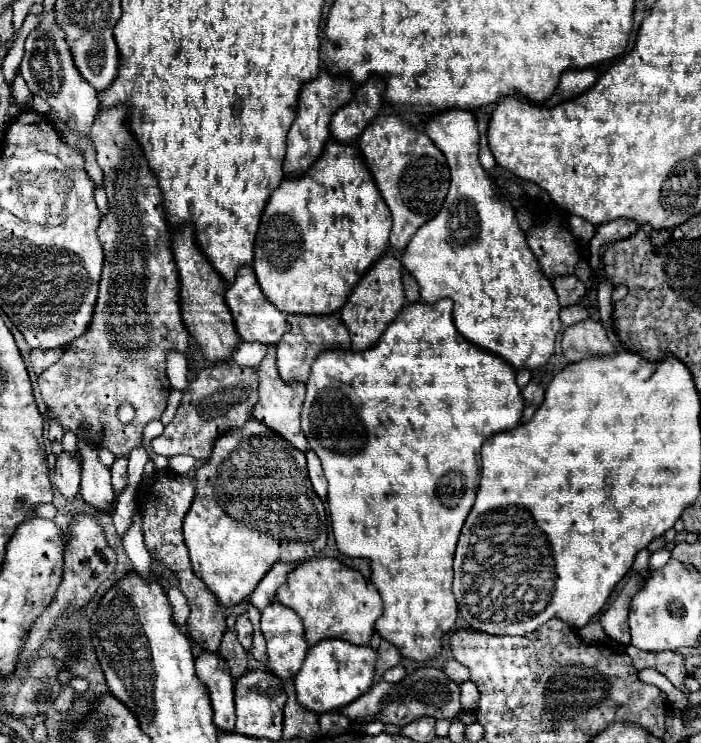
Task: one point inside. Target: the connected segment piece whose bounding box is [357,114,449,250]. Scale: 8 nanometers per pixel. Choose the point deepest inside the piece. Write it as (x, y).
(413, 176)

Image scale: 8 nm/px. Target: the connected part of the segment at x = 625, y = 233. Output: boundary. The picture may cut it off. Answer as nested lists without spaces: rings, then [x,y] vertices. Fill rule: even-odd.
[[[617,218],[613,222],[599,224],[595,230],[595,236],[591,240],[591,246],[603,246],[609,242],[629,238],[631,234],[637,232],[637,228],[639,228],[639,224],[635,224],[635,220],[631,220],[631,218]]]

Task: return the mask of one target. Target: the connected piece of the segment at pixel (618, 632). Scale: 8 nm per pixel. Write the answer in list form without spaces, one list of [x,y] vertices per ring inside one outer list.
[[[631,576],[629,582],[623,586],[621,594],[615,598],[615,602],[607,608],[607,612],[603,612],[603,616],[599,618],[605,634],[609,638],[613,638],[615,642],[621,644],[629,644],[629,622],[627,622],[627,614],[629,614],[629,604],[633,600],[633,596],[639,592],[639,588],[643,586],[645,578],[643,576]]]

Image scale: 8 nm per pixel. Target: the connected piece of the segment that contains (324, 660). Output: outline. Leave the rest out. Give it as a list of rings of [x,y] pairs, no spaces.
[[[323,640],[313,644],[307,652],[307,658],[295,676],[295,690],[297,700],[307,710],[325,714],[333,710],[341,710],[343,706],[351,704],[359,696],[363,696],[373,684],[377,674],[377,648],[371,646],[355,646],[347,640]]]

